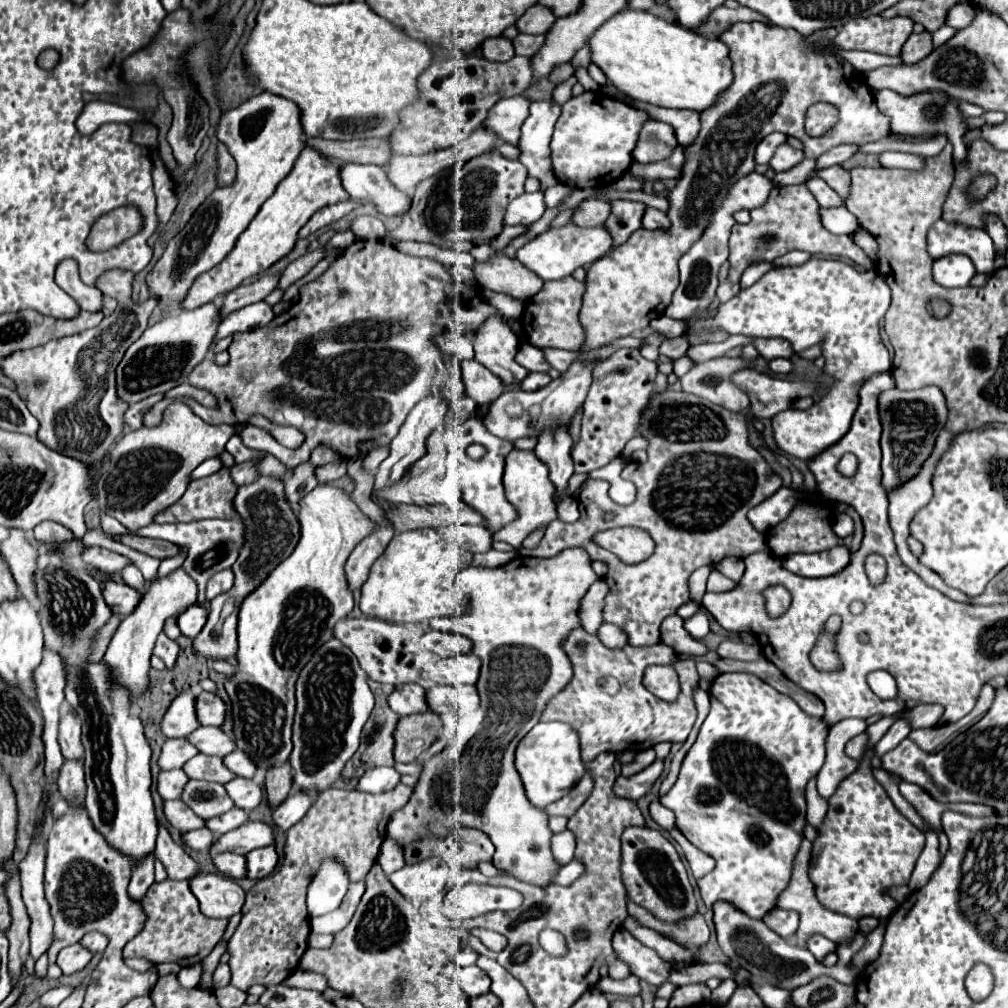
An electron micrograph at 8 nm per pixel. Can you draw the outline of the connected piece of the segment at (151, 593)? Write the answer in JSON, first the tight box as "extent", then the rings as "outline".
{"extent":[104,569,196,699],"outline":[[[176,569],[168,577],[150,585],[144,599],[136,607],[136,611],[132,615],[124,617],[122,623],[118,625],[118,629],[116,629],[116,633],[108,645],[108,651],[104,655],[104,661],[112,667],[116,683],[130,689],[132,699],[136,699],[140,693],[144,693],[148,689],[150,655],[152,655],[156,637],[162,631],[164,621],[168,617],[174,617],[180,609],[190,607],[192,603],[196,603],[196,583],[190,575],[184,573],[184,569]]]}

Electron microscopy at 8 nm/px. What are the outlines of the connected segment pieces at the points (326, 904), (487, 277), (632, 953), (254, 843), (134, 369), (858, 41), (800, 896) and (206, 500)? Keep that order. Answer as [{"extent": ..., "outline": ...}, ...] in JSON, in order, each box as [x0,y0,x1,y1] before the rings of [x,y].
[{"extent":[306,857,348,915],"outline":[[[330,857],[320,863],[318,873],[310,879],[306,907],[310,915],[324,915],[336,909],[348,889],[348,873],[340,859]]]},{"extent":[474,255,544,301],"outline":[[[502,255],[494,257],[488,263],[476,263],[474,275],[482,289],[506,293],[522,301],[532,299],[544,285],[544,281],[526,269],[520,261]]]},{"extent":[612,927,672,987],"outline":[[[620,927],[614,933],[612,945],[616,955],[628,961],[628,965],[632,965],[632,973],[642,981],[648,981],[650,985],[660,987],[670,977],[670,969],[672,969],[670,963],[662,961],[656,951],[648,949],[638,939],[634,939],[624,927]]]},{"extent":[210,821,274,855],"outline":[[[248,821],[242,827],[224,833],[222,837],[216,839],[216,843],[212,845],[210,853],[222,853],[222,851],[230,851],[230,853],[238,853],[238,855],[246,855],[258,847],[266,847],[266,845],[274,845],[274,831],[268,823],[260,823],[260,821]]]},{"extent":[116,303,220,403],"outline":[[[216,303],[202,305],[194,311],[180,311],[178,315],[170,315],[156,325],[148,327],[140,339],[136,339],[122,361],[116,367],[116,391],[118,397],[126,403],[142,401],[156,393],[166,393],[168,389],[186,383],[188,373],[192,373],[194,365],[198,365],[212,343],[212,337],[218,329],[216,313],[220,307]]]},{"extent":[834,17,914,55],"outline":[[[860,17],[856,21],[848,21],[838,31],[834,45],[838,49],[862,49],[882,55],[900,55],[902,45],[912,33],[912,27],[914,23],[908,17]]]},{"extent":[778,841,858,947],"outline":[[[802,841],[802,847],[800,847],[798,855],[800,855],[800,853],[802,853],[804,857],[796,857],[796,861],[793,863],[790,885],[788,885],[788,889],[778,897],[778,907],[780,907],[780,909],[792,909],[792,911],[796,911],[798,917],[800,917],[800,927],[798,927],[798,933],[796,933],[796,943],[798,943],[800,947],[804,947],[806,941],[808,941],[808,937],[812,937],[812,935],[816,935],[816,933],[822,933],[824,937],[828,937],[828,939],[834,941],[834,943],[844,943],[844,941],[848,941],[850,937],[854,937],[854,935],[858,933],[858,921],[852,919],[852,917],[842,917],[840,913],[828,911],[828,909],[816,899],[814,885],[812,885],[808,875],[812,843],[810,843],[810,841]]]},{"extent":[154,467,238,523],"outline":[[[222,467],[220,471],[216,471],[214,475],[196,479],[188,485],[186,493],[170,507],[166,507],[164,511],[160,511],[154,521],[156,523],[190,523],[190,521],[198,521],[198,519],[208,519],[208,517],[220,517],[220,519],[230,519],[236,515],[234,509],[234,495],[236,495],[238,487],[234,485],[232,477],[230,477],[230,469]]]}]

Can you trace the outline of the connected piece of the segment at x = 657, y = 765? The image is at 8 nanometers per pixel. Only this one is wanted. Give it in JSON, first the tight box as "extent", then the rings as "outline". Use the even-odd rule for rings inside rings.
{"extent":[618,759,664,801],"outline":[[[656,759],[650,767],[632,777],[618,777],[618,797],[628,797],[632,801],[644,797],[652,789],[654,781],[662,775],[662,771],[664,771],[664,761]]]}

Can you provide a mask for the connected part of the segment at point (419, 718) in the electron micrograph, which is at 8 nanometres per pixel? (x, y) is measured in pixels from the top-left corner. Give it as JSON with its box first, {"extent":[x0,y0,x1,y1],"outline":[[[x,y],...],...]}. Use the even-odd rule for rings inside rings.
{"extent":[394,711,442,763],"outline":[[[428,711],[422,715],[408,715],[402,717],[398,721],[398,729],[396,729],[396,749],[394,749],[394,759],[398,763],[412,763],[418,759],[420,751],[410,751],[408,743],[414,739],[422,739],[424,741],[424,749],[428,749],[436,739],[438,739],[438,731],[442,729],[442,721],[436,713]]]}

